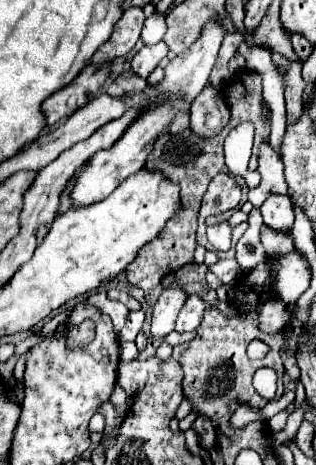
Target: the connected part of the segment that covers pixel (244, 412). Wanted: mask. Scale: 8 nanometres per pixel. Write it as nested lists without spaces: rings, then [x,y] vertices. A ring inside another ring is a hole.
[[[287,391],[279,401],[269,401],[263,409],[255,409],[255,407],[245,407],[241,405],[229,419],[231,427],[245,427],[251,421],[269,421],[273,415],[277,415],[279,411],[283,411],[291,401],[295,399],[295,391]]]

